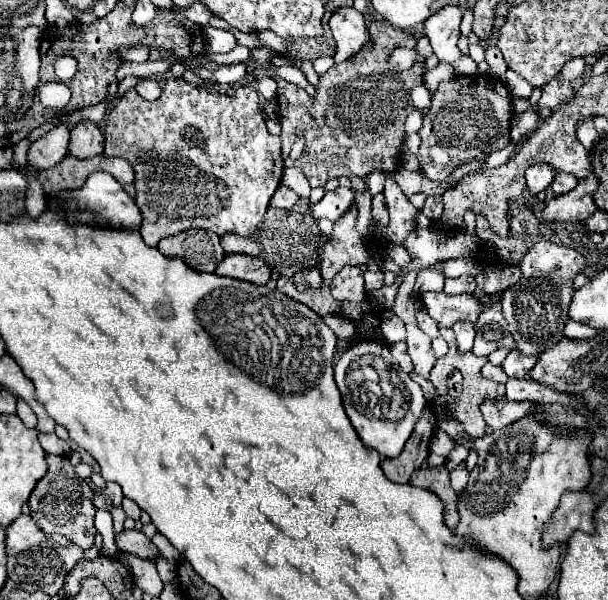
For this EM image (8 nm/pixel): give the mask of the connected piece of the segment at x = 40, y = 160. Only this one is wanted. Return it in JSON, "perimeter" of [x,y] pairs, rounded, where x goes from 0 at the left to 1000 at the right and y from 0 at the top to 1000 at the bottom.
{"perimeter":[[[94,207],[84,220],[51,240],[48,247],[48,273],[64,283],[81,283],[97,273],[110,260],[113,243],[113,213]]]}

